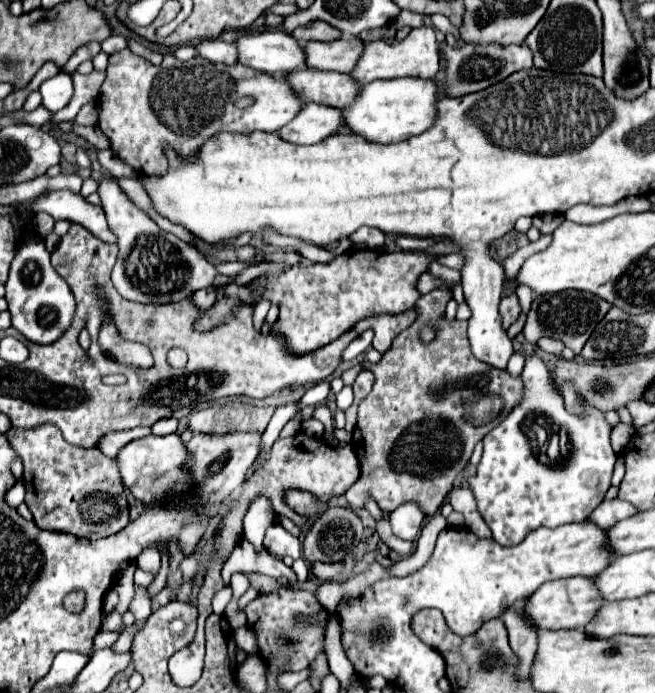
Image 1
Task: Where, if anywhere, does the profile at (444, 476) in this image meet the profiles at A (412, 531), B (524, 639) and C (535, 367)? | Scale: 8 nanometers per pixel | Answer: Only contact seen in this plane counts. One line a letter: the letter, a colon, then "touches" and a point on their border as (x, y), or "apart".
A: touches (416, 502)
B: apart
C: touches (511, 410)

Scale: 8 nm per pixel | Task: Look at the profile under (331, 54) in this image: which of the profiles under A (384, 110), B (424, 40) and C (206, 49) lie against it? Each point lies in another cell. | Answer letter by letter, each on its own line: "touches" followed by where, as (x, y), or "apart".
A: apart
B: touches (357, 59)
C: apart

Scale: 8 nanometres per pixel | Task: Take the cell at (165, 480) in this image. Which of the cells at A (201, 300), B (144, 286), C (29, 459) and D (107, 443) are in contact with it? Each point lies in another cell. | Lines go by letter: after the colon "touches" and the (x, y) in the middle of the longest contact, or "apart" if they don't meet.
A: apart
B: apart
C: touches (120, 477)
D: touches (131, 441)

